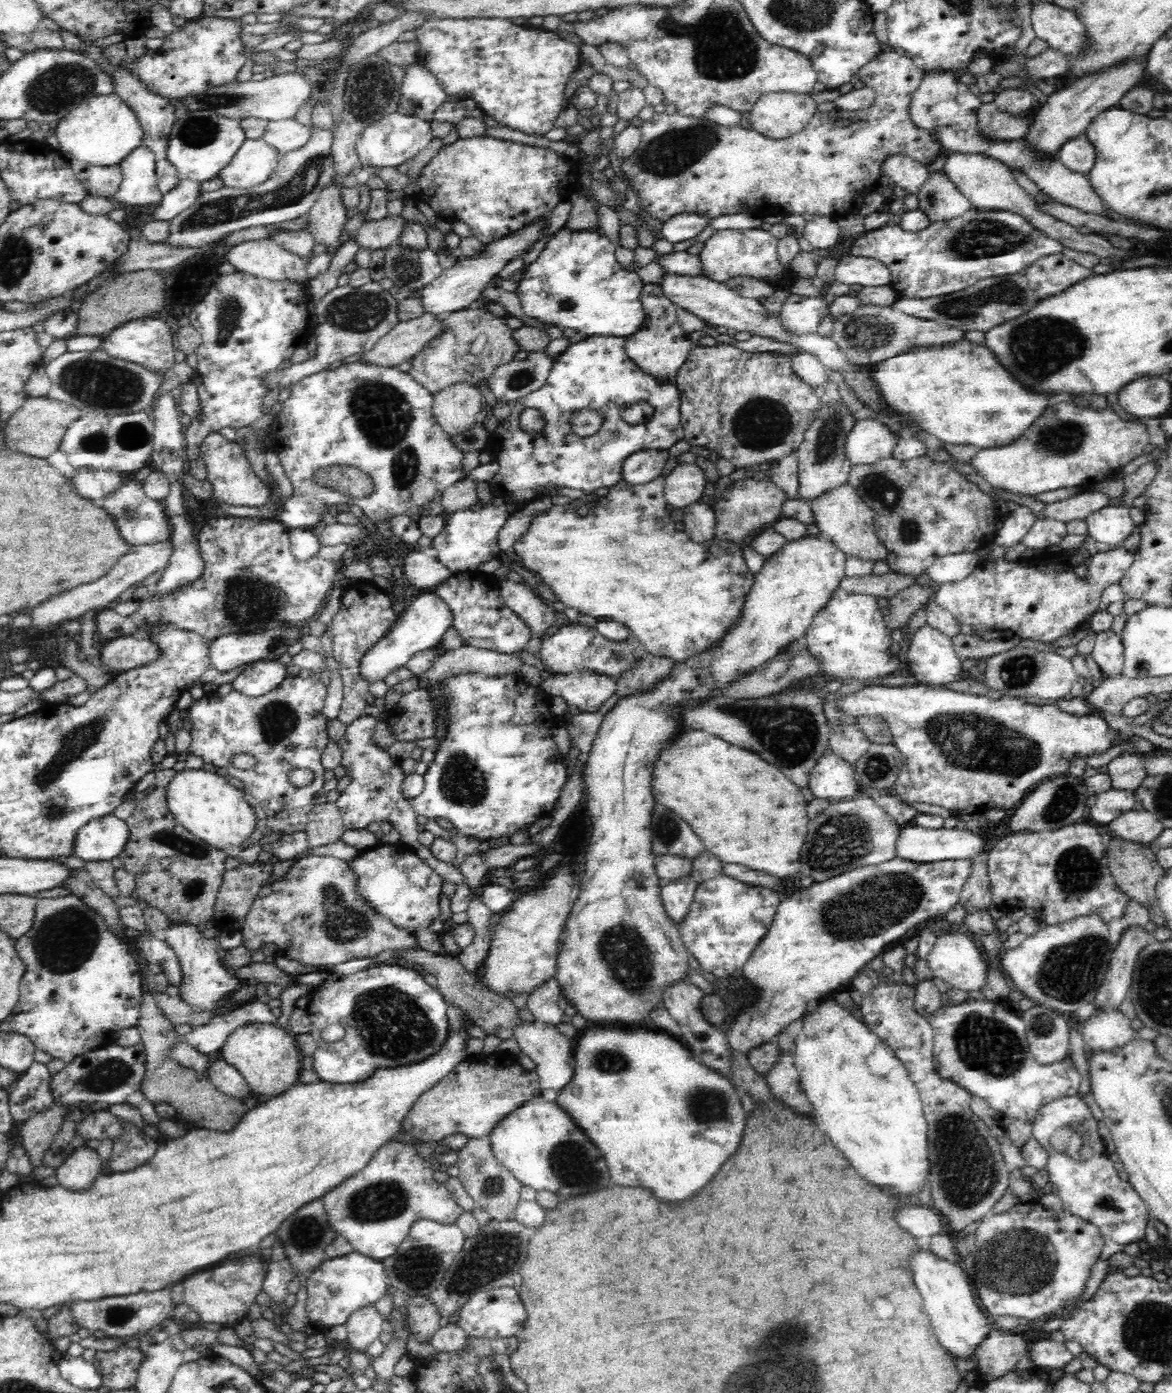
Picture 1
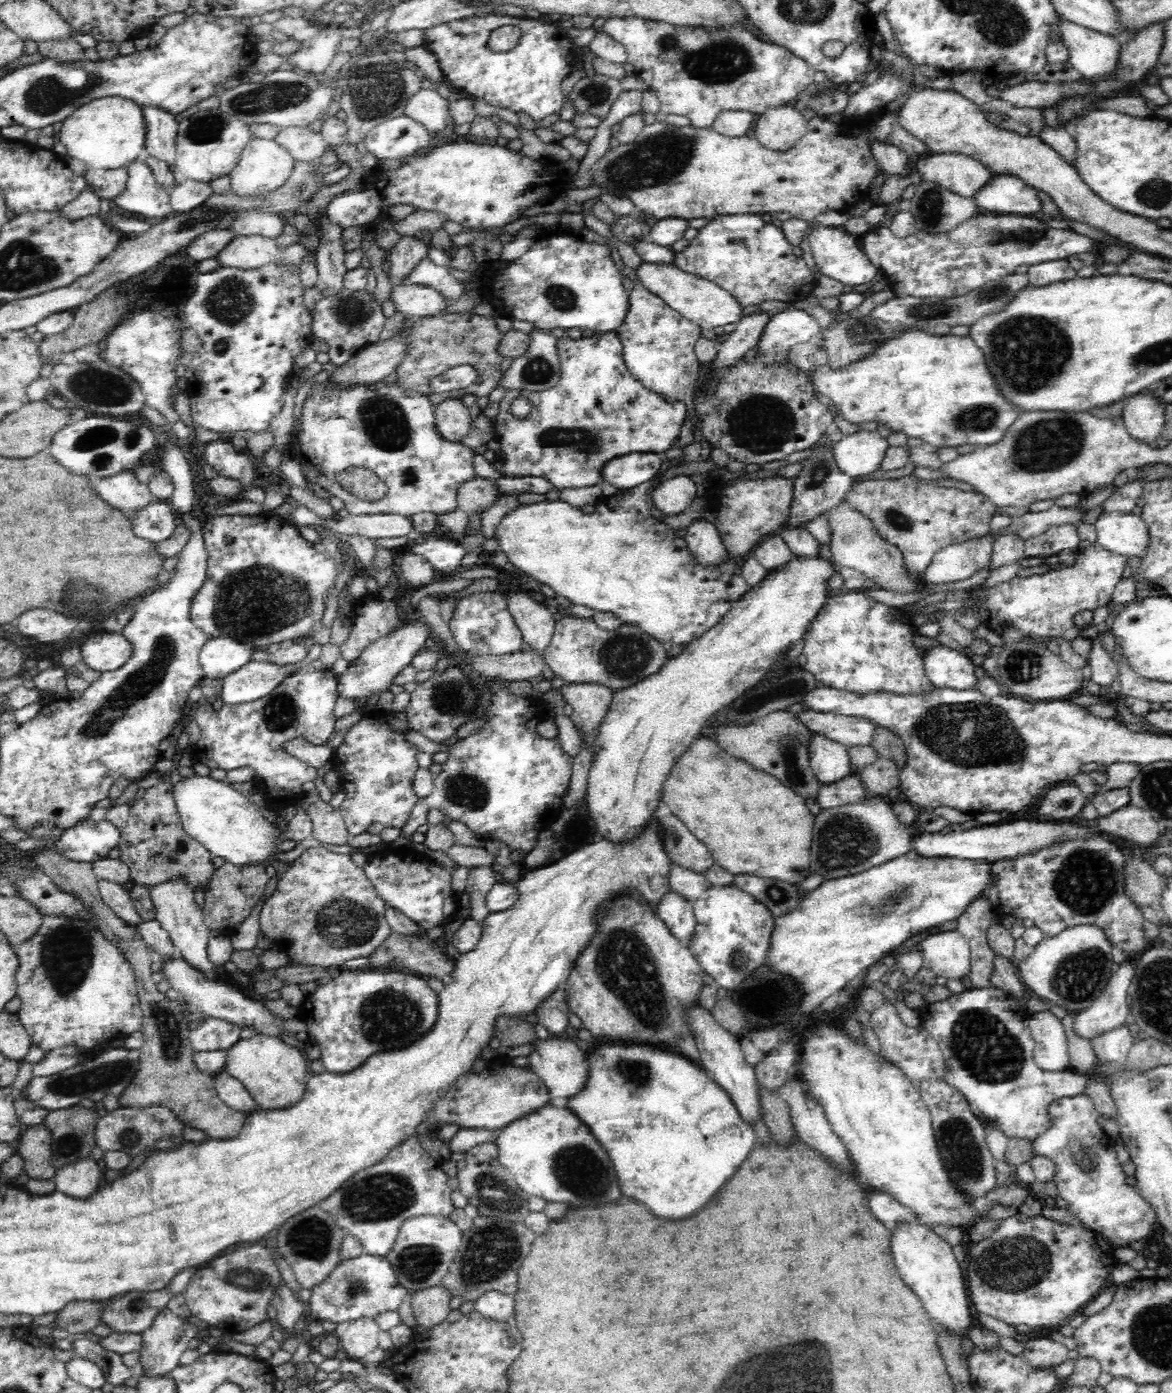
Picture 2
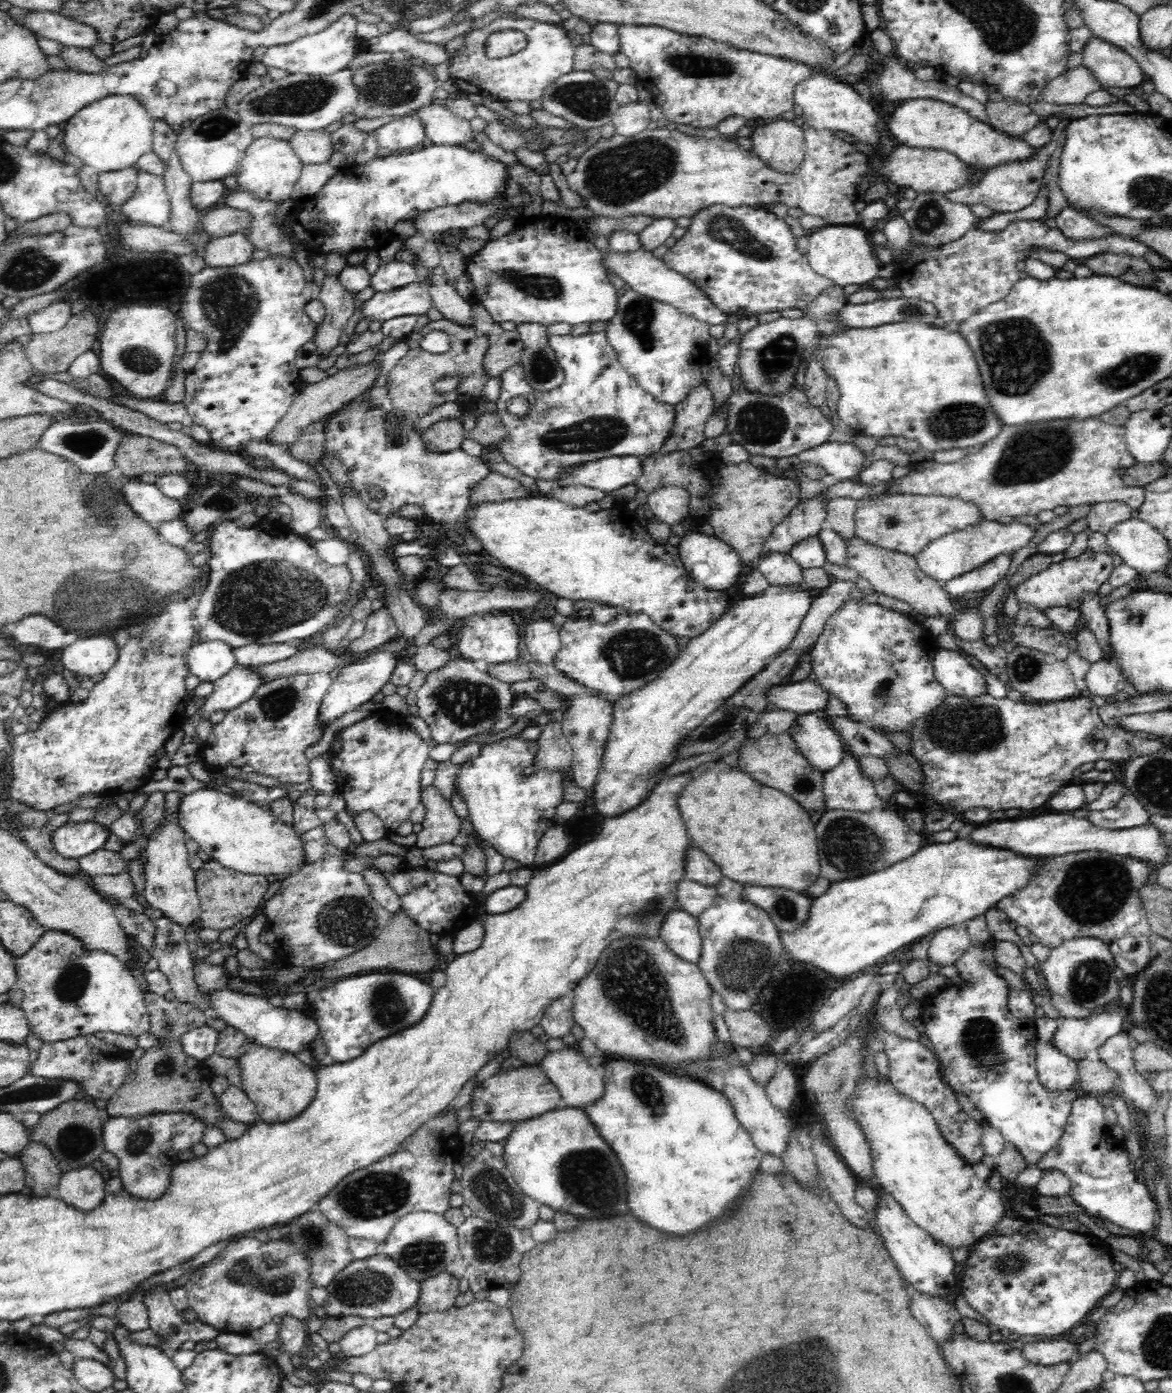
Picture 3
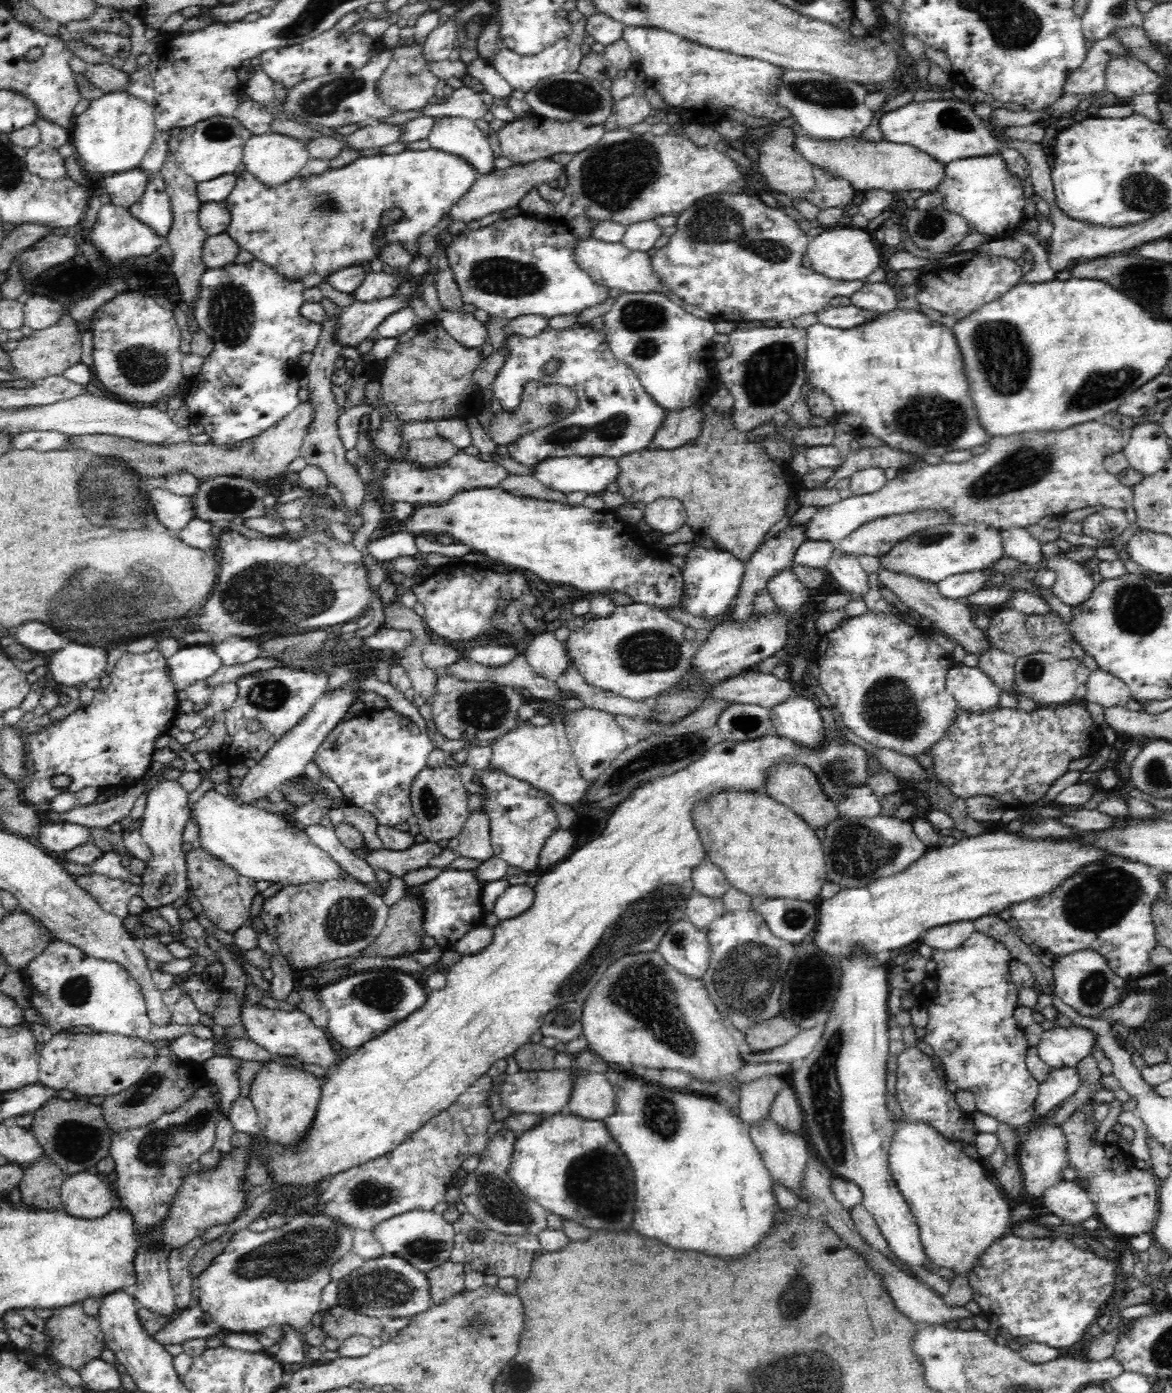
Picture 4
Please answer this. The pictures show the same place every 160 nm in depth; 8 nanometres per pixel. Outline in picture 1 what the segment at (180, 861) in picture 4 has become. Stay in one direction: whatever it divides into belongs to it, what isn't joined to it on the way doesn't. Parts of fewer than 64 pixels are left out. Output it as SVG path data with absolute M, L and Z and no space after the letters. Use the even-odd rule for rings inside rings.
M171 920L169 921L170 923L165 928L163 938L176 953L182 969L178 995L184 1002L210 1012L214 1006L218 1006L220 1000L224 1001L224 996L229 998L230 994L236 991L236 988L243 985L243 982L226 970L227 966L217 955L216 941L213 938L204 937L203 931L198 929L197 926L173 924Z

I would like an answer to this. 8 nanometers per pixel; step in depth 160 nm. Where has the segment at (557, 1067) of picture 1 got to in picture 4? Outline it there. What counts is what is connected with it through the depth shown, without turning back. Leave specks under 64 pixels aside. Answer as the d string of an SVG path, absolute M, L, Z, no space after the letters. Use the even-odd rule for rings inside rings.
M575 1062L572 1065L572 1078L570 1098L568 1099L567 1111L578 1115L580 1118L602 1121L614 1111L614 1086L608 1082L605 1074L597 1074L582 1070Z

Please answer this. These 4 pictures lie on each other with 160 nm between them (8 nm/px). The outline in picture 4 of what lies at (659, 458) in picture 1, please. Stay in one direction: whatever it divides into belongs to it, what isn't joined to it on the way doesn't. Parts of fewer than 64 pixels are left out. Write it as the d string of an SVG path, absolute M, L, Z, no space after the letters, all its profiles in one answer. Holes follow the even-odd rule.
M558 457L540 462L533 475L546 488L560 492L601 493L622 474L619 458Z

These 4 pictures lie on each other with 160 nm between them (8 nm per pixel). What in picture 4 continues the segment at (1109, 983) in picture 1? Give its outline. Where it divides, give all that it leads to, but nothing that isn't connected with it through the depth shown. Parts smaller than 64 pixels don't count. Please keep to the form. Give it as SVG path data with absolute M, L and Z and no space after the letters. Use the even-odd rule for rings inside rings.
M1073 1024L1068 1028L1052 1027L1044 1031L1036 1046L1038 1056L1051 1068L1076 1068L1083 1058L1092 1053L1097 1034Z

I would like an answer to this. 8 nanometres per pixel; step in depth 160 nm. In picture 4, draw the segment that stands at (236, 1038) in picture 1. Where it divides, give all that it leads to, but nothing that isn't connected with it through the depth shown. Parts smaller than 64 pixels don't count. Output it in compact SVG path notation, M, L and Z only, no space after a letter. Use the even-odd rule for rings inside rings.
M262 1062L250 1087L249 1097L257 1110L262 1135L276 1144L298 1144L318 1110L321 1078L280 1062Z

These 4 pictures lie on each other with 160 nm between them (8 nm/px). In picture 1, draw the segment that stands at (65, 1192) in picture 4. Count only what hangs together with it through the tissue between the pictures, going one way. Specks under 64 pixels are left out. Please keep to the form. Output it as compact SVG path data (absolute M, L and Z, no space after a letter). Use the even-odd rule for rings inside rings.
M86 1145L76 1148L63 1160L62 1166L56 1171L58 1185L68 1187L70 1190L82 1190L90 1186L98 1178L103 1160Z

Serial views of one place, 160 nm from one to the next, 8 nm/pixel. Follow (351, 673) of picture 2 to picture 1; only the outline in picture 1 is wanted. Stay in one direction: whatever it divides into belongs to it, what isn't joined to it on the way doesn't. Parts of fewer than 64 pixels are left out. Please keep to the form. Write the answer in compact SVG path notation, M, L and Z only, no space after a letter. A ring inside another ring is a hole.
M422 593L407 603L406 612L400 613L400 618L396 620L389 632L366 651L360 662L362 678L369 684L380 682L398 668L407 666L416 652L437 649L442 635L453 626L452 608L442 600L441 596Z

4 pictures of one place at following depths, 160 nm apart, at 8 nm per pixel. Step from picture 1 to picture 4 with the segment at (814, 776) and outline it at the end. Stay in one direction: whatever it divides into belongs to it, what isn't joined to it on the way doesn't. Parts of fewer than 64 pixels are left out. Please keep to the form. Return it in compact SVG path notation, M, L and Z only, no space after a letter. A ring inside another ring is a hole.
M810 693L773 706L771 721L778 735L796 741L802 747L810 747L810 750L818 750L820 746L824 748L824 721L818 702Z

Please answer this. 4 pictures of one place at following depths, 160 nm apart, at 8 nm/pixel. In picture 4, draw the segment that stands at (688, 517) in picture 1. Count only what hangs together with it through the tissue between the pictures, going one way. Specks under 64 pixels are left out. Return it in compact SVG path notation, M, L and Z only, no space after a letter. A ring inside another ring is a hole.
M692 548L686 556L686 568L683 571L685 579L685 598L683 604L686 612L694 615L714 618L724 612L735 603L739 594L739 589L745 575L745 563L740 561L730 552L723 550L706 550L706 548Z

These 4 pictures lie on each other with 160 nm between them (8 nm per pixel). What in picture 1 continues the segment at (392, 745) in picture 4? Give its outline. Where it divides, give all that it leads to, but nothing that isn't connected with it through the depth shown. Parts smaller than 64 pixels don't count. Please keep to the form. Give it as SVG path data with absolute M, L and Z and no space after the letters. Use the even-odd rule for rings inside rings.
M373 711L365 714L364 716L360 716L360 718L354 719L350 724L348 724L345 735L341 740L337 742L338 746L342 750L342 760L341 765L344 766L347 774L350 775L351 782L349 785L340 793L339 798L335 802L335 806L339 809L341 813L342 820L344 821L344 826L347 829L352 830L364 830L367 828L370 822L390 822L393 828L396 828L400 833L399 840L403 842L403 844L410 845L416 851L415 853L422 859L426 864L429 864L438 874L442 875L442 878L448 883L454 884L457 889L454 894L451 896L450 900L450 910L453 914L457 914L460 912L464 912L467 910L469 905L468 895L471 893L469 886L467 885L466 877L461 873L461 870L456 869L450 864L446 864L446 862L442 862L438 860L434 856L434 853L431 851L431 847L425 846L418 841L418 823L416 823L417 813L413 810L411 806L411 800L404 797L404 793L402 793L402 782L404 782L404 769L402 769L402 765L400 760L392 759L390 754L388 754L388 748L386 749L380 747L374 743L374 730L376 730L376 724L378 724L379 719L375 715Z

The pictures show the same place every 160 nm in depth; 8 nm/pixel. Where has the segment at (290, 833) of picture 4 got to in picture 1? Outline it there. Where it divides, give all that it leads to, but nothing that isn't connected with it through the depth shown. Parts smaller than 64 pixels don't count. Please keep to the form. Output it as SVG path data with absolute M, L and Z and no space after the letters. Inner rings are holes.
M183 769L175 772L165 787L168 810L174 818L194 836L202 838L210 846L220 847L231 857L238 858L242 852L239 846L251 834L255 816L242 789L228 783L226 777L204 769Z

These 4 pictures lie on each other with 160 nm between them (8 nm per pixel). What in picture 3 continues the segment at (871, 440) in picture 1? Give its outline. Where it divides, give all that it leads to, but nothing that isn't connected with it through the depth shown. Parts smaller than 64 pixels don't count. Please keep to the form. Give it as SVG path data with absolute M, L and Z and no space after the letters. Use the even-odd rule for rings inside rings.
M826 442L797 454L802 462L821 466L838 481L855 480L864 468L865 454L855 444Z

